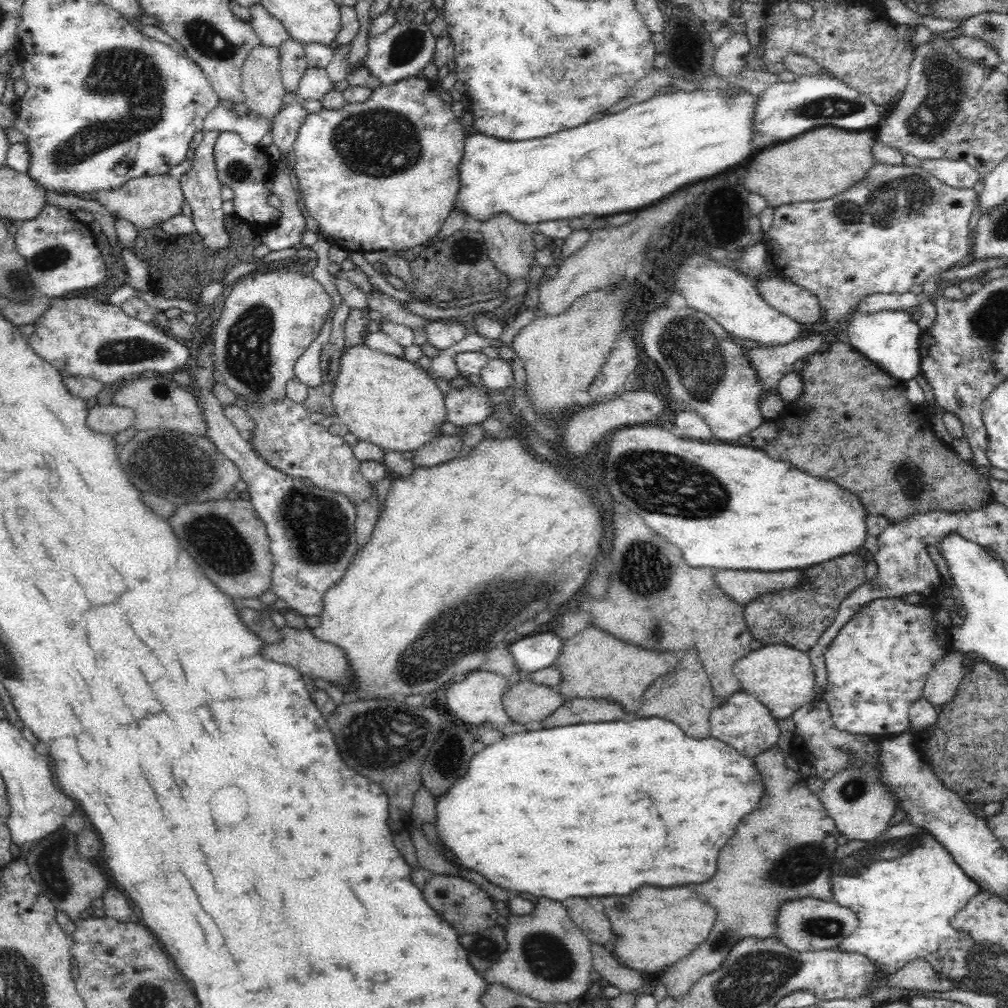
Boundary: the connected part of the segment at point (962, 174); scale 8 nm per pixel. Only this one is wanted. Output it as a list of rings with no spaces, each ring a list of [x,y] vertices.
[[[942,159],[922,160],[920,163],[924,169],[952,188],[972,189],[976,182],[980,182],[984,177],[964,161]]]

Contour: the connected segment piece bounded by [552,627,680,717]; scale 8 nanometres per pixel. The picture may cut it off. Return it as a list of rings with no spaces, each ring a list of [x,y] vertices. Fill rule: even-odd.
[[[598,627],[586,628],[561,644],[553,667],[561,674],[556,687],[564,701],[572,698],[602,698],[619,703],[631,717],[642,706],[644,692],[663,674],[669,673],[680,661],[680,655],[644,650],[614,638]]]

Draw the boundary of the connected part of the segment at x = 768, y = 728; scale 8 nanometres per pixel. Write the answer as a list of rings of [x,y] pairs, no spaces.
[[[744,691],[734,694],[725,703],[717,706],[714,715],[710,718],[709,725],[711,726],[710,737],[735,747],[740,754],[746,754],[746,757],[752,761],[758,754],[777,746],[776,742],[780,738],[776,719],[770,714],[764,703]]]

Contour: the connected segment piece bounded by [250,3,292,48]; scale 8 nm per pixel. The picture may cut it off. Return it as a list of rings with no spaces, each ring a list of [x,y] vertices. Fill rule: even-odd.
[[[260,3],[250,8],[252,11],[251,25],[264,46],[280,48],[291,40],[288,29],[280,19],[272,16]]]

